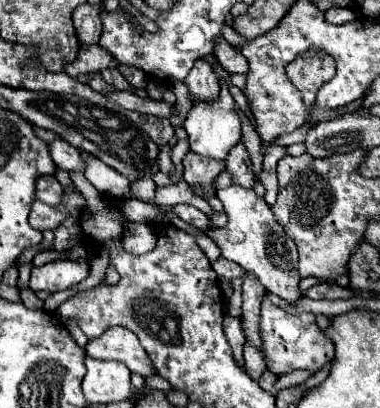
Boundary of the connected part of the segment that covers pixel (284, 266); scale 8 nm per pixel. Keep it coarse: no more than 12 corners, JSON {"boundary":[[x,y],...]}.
{"boundary":[[252,188],[218,190],[208,232],[268,292],[296,302],[296,242]]}

